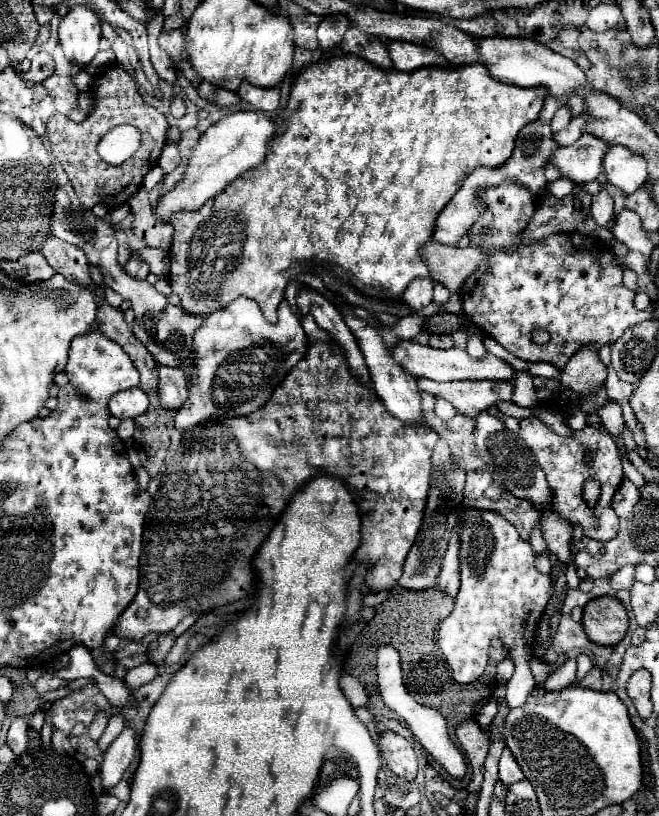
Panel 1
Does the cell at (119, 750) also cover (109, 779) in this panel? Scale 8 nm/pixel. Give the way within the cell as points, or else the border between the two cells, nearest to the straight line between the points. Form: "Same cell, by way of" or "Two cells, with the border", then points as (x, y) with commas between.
Same cell, by way of (112, 765)

